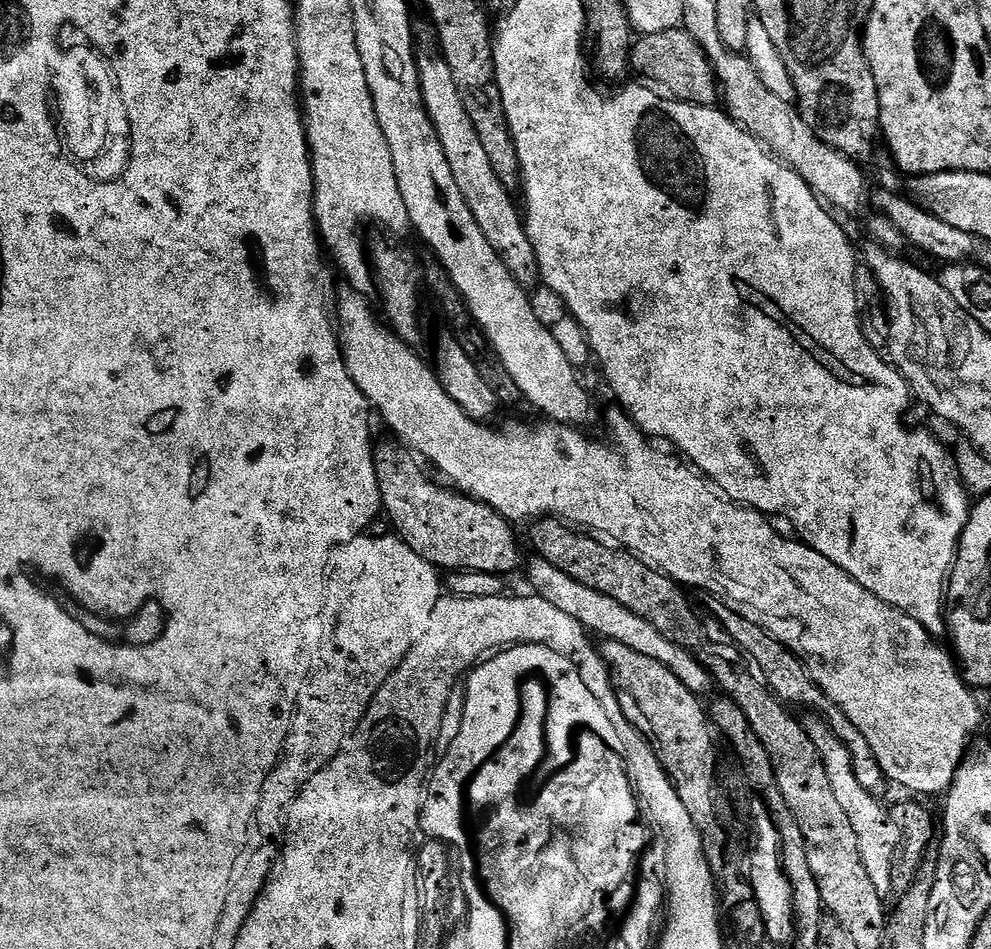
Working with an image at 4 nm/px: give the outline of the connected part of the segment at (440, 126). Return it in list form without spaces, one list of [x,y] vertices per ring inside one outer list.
[[[417,31],[414,40],[418,45],[416,69],[422,98],[438,134],[438,142],[442,142],[442,150],[446,150],[446,162],[450,162],[454,182],[458,182],[458,190],[462,190],[462,198],[466,198],[466,206],[470,206],[474,222],[478,222],[482,234],[486,234],[486,242],[490,242],[498,258],[506,262],[506,270],[510,270],[510,274],[514,274],[520,284],[531,286],[540,280],[540,267],[536,261],[534,246],[530,246],[530,238],[524,229],[521,209],[518,204],[516,208],[512,201],[513,193],[500,181],[494,166],[490,166],[490,157],[482,146],[482,138],[478,138],[474,131],[474,122],[470,122],[470,114],[466,114],[462,98],[458,98],[454,74],[450,74],[450,66],[446,66],[443,56],[440,55],[440,46],[433,33]]]

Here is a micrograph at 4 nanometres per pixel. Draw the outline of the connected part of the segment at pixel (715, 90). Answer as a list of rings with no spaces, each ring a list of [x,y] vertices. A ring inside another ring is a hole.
[[[683,28],[662,30],[662,34],[640,36],[633,43],[631,67],[644,76],[649,76],[653,85],[659,86],[671,99],[703,108],[715,108],[721,103],[722,89],[712,64],[706,58],[702,46]]]

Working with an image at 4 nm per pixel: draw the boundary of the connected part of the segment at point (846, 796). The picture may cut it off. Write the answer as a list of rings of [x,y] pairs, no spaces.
[[[823,718],[803,721],[810,742],[814,742],[814,750],[822,758],[822,766],[826,766],[826,775],[830,778],[830,786],[836,799],[842,805],[846,818],[850,818],[850,826],[854,826],[854,835],[858,837],[858,852],[862,854],[862,864],[866,866],[866,874],[870,874],[870,882],[874,882],[874,890],[888,898],[893,895],[892,868],[902,848],[902,837],[898,830],[898,822],[894,822],[891,811],[883,808],[881,797],[870,794],[866,786],[858,782],[858,774],[854,774],[854,762],[850,758],[850,750],[834,734],[834,730]]]

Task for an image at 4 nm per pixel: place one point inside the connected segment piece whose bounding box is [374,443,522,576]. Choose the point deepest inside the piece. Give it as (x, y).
(447, 529)

